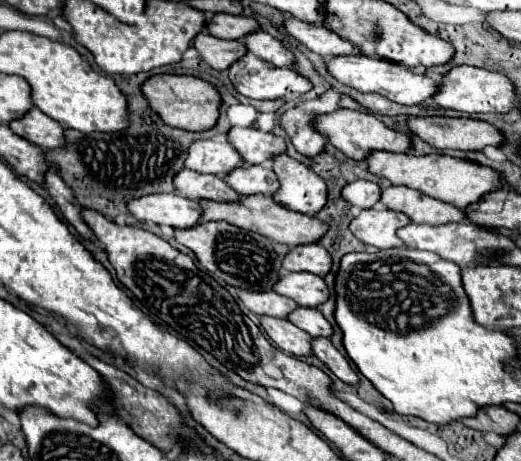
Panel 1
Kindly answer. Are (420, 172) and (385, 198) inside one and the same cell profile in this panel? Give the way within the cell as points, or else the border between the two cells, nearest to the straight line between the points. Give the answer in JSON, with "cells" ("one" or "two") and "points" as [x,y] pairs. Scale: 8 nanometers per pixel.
{"cells":"two","points":[[386,184],[405,185],[406,187],[416,189],[416,191],[421,191],[424,195],[428,195],[428,197],[454,204],[456,207],[464,210]]}

